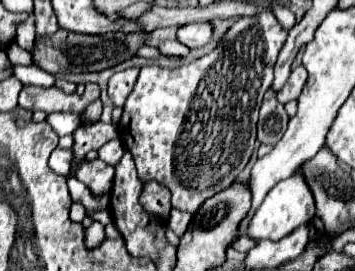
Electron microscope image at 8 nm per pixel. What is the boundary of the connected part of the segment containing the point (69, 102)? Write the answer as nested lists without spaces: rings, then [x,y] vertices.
[[[88,82],[82,96],[64,94],[60,88],[40,88],[40,86],[24,86],[18,98],[18,106],[34,112],[42,110],[46,114],[50,112],[84,112],[90,102],[94,102],[100,96],[98,84]]]

